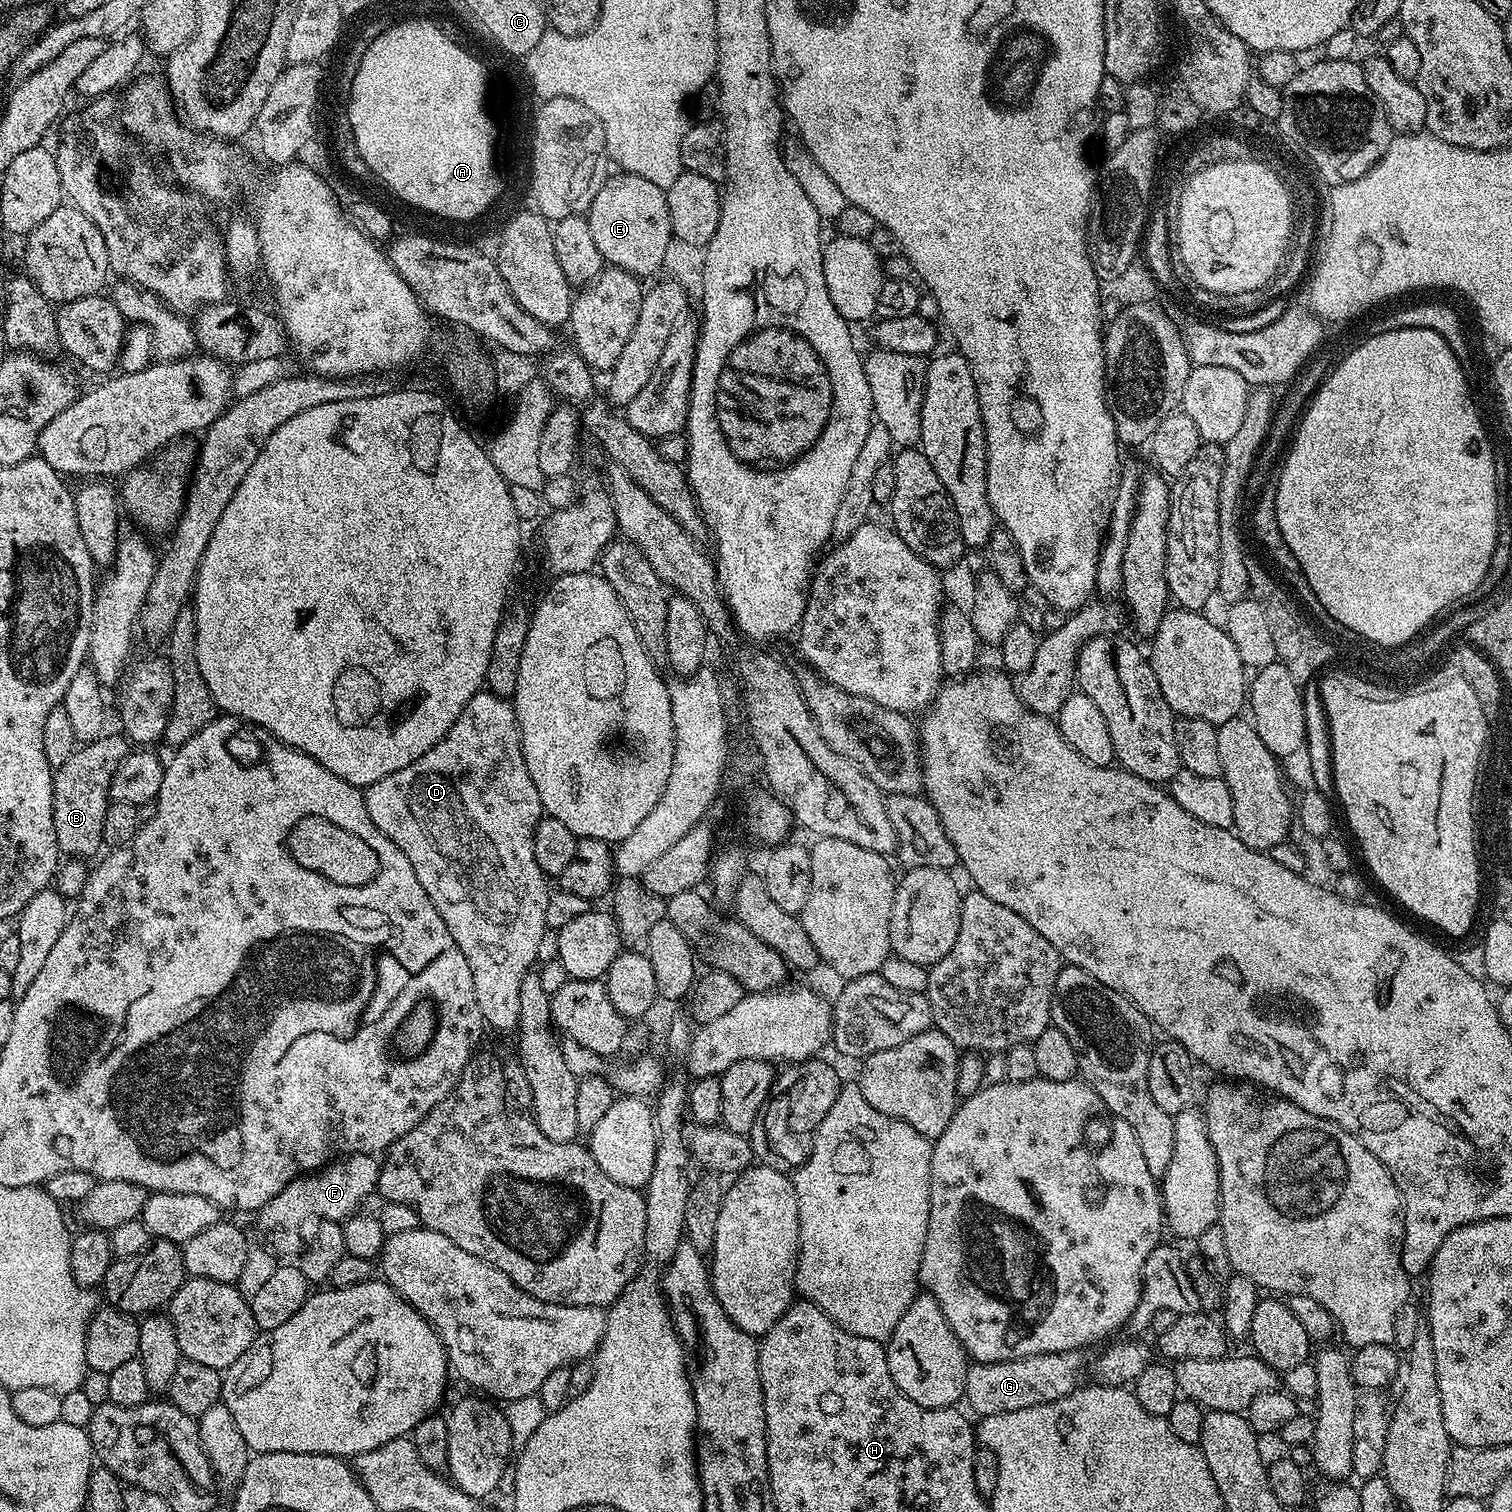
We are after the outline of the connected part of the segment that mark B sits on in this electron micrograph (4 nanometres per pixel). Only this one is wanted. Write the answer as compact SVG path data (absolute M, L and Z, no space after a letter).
M105 734L94 742L77 747L76 751L62 762L60 768L52 773L52 813L54 814L54 834L56 844L61 853L68 858L85 858L92 856L102 848L102 821L106 818L106 810L110 803L110 782L114 778L114 770L122 766L122 758L126 758L130 751L130 744L123 735L111 736Z

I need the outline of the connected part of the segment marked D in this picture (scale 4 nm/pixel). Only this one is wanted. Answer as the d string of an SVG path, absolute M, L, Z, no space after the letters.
M481 690L475 692L470 702L462 710L458 722L450 726L448 733L440 739L422 758L410 762L402 770L394 774L386 774L378 782L374 782L369 788L363 789L364 812L370 814L372 825L382 830L406 858L410 858L410 866L414 866L414 874L418 874L418 882L422 882L422 890L430 894L430 902L442 914L442 922L454 934L454 942L458 942L458 950L466 954L468 963L468 979L474 982L474 998L478 998L478 1010L482 1010L482 1018L489 1029L497 1028L500 1032L508 1032L520 1023L520 1011L518 1010L518 990L522 990L522 978L528 972L533 971L538 954L538 942L546 931L544 919L546 918L546 902L550 891L549 877L538 866L538 858L534 858L534 830L538 826L540 817L545 815L542 802L538 798L538 789L534 786L534 778L530 778L530 770L526 770L526 762L522 754L522 738L516 710L511 699L498 697L492 692Z

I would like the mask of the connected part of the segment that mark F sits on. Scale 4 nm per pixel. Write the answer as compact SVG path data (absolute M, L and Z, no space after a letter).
M353 1153L331 1161L313 1173L296 1177L266 1206L260 1208L256 1216L260 1230L267 1232L273 1226L294 1225L296 1221L306 1224L312 1218L342 1222L363 1205L361 1202L371 1191L374 1192L377 1189L379 1176L379 1161L369 1153Z

